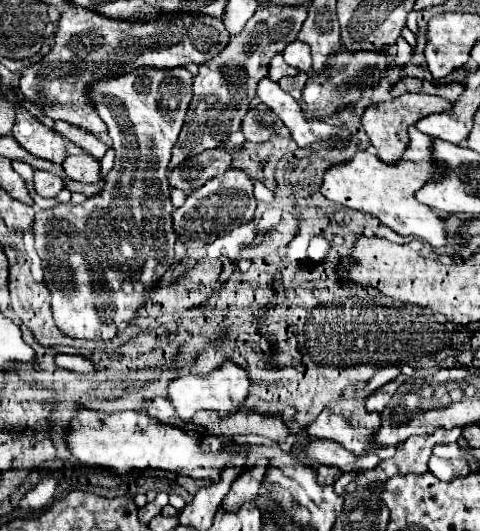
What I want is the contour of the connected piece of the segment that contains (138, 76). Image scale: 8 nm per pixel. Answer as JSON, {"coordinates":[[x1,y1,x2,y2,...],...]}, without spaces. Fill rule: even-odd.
{"coordinates":[[138,68,130,74,118,74,118,78,98,78,98,82,90,82,90,104,108,124,108,134,116,150,116,164,106,174,102,184,100,216,74,216,76,206,68,202,40,210,34,218,36,252,42,258,44,278,52,290,52,314,56,326,66,336,112,340,118,332,118,324,126,324,136,318,136,310,144,302,144,288,160,280,164,272,174,264,176,234,170,222,170,212,174,208,170,202,170,186,190,194,192,190,198,190,206,180,230,168,230,154,224,156,222,150,216,150,216,154,202,152,194,158,188,158,168,174,170,154,174,142,178,140,190,102,190,94,184,94,190,90,172,92,170,86,174,86,174,80,168,72,148,72,148,68,144,68,144,72]]}

